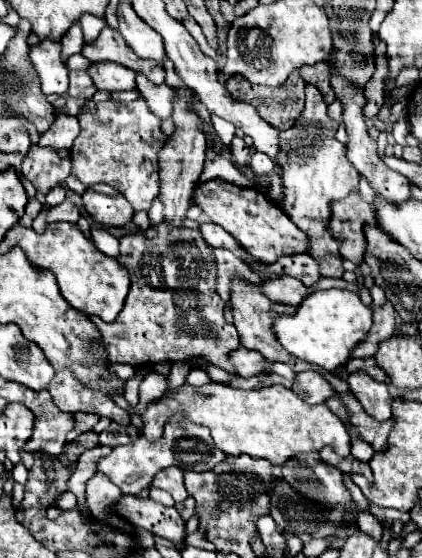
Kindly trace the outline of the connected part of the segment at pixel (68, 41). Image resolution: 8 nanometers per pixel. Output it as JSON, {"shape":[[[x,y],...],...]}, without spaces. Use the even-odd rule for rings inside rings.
{"shape":[[[75,21],[71,25],[71,29],[61,37],[61,45],[63,45],[63,51],[61,51],[61,57],[63,61],[73,55],[73,53],[79,53],[81,47],[83,47],[83,31],[81,31],[81,25]]]}

